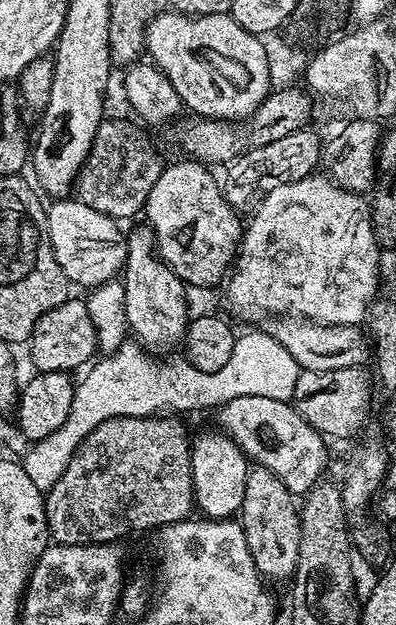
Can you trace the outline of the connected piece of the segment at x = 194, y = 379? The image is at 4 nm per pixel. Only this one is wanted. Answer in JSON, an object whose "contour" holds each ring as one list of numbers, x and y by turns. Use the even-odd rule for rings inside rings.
{"contour":[[128,339,117,351,100,356,82,374,84,377,78,378,69,419,65,419,65,423,57,427,53,435,34,442,30,446,31,450,21,457,25,474,33,479,36,487,42,491,51,489,53,483,61,479,65,467,69,467,72,457,85,438,109,419,153,417,170,413,184,415,183,413,191,413,194,409,214,410,227,404,225,389,219,385,219,371,197,371,186,359,167,361,164,365,158,365,154,359,156,360,138,341]]}

